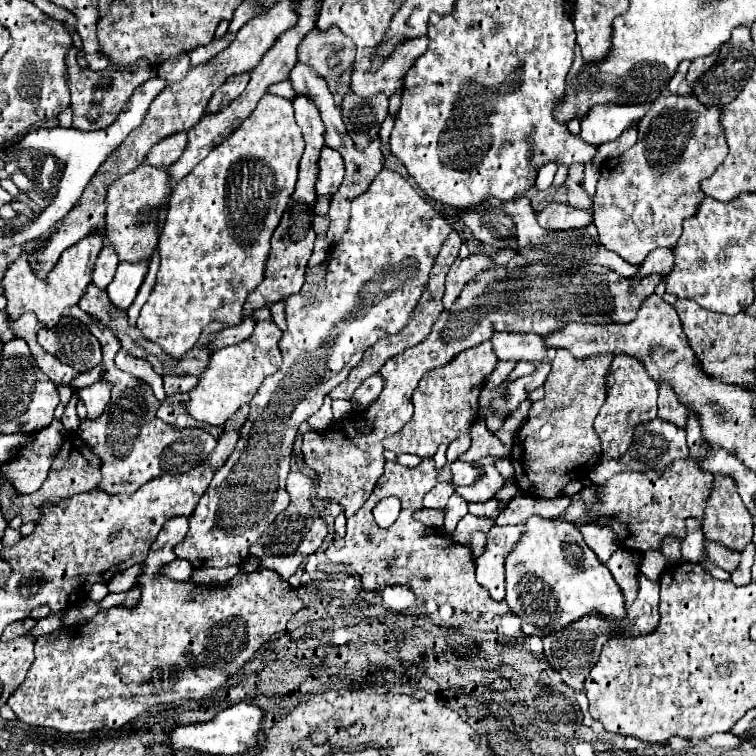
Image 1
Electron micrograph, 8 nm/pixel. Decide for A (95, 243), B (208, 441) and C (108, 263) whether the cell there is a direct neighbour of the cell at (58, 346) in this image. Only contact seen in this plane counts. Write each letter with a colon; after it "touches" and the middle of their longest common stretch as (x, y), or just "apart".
A: touches (51, 327)
B: touches (100, 347)
C: apart

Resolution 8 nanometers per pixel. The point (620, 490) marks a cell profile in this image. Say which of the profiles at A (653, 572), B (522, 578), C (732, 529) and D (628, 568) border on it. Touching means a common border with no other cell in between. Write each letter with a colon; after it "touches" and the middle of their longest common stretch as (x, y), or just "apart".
A: touches (649, 550)
B: touches (570, 520)
C: touches (707, 495)
D: touches (627, 548)

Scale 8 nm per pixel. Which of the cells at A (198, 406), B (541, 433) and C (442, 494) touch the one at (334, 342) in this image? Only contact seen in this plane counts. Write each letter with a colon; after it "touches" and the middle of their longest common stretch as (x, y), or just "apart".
A: touches (274, 371)
B: apart
C: apart

